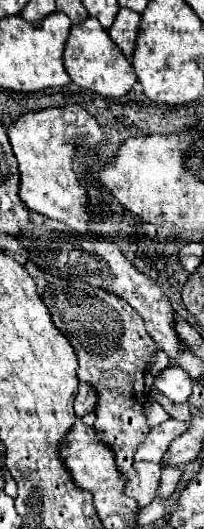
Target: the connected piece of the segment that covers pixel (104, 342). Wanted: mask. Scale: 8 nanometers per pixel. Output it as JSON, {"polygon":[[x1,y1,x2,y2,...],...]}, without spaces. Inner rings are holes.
{"polygon":[[63,279,63,283,51,283,43,293,43,301,49,307,55,327,71,341,77,353,79,381,97,389,97,421,93,427,101,433,101,441,107,443,115,455,117,469,125,477,125,495,133,497,143,509,155,497,161,465,135,463,133,455,135,447,139,447,149,431,147,417,143,413,143,405,147,403,145,365,147,359,159,349,147,335,143,319,139,319,135,309,125,299,119,299,109,291,95,289,85,281]]}

